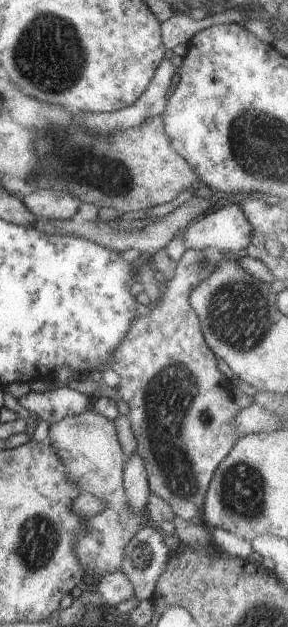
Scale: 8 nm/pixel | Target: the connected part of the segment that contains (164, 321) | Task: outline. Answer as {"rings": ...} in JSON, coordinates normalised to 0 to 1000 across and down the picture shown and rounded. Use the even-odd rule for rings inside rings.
{"rings":[[[729,394],[722,397],[649,397],[649,400],[632,407],[632,411],[615,416],[611,439],[580,450],[576,466],[563,469],[556,477],[524,486],[521,498],[503,502],[483,502],[458,517],[448,533],[431,539],[420,550],[406,553],[406,558],[396,560],[392,569],[361,582],[365,589],[389,587],[410,598],[417,598],[417,609],[410,616],[410,627],[417,636],[444,646],[451,657],[444,659],[444,668],[476,700],[476,719],[472,722],[500,734],[503,750],[510,754],[510,766],[517,770],[517,781],[538,791],[563,794],[583,801],[590,810],[597,812],[601,823],[625,825],[639,831],[677,831],[688,833],[705,823],[708,799],[715,794],[715,786],[743,761],[757,742],[778,735],[785,726],[799,722],[799,716],[813,713],[813,707],[826,703],[837,697],[833,691],[819,687],[813,681],[813,665],[826,662],[833,649],[813,643],[809,630],[816,628],[819,619],[806,606],[795,606],[778,596],[757,589],[757,573],[750,566],[736,561],[736,557],[722,553],[715,544],[708,542],[708,534],[701,533],[701,518],[694,517],[694,509],[681,502],[681,496],[660,488],[660,467],[674,464],[674,458],[701,448],[715,448],[757,426],[757,419],[771,413],[806,413],[806,416],[823,416],[830,408],[819,402],[778,402]]]}

